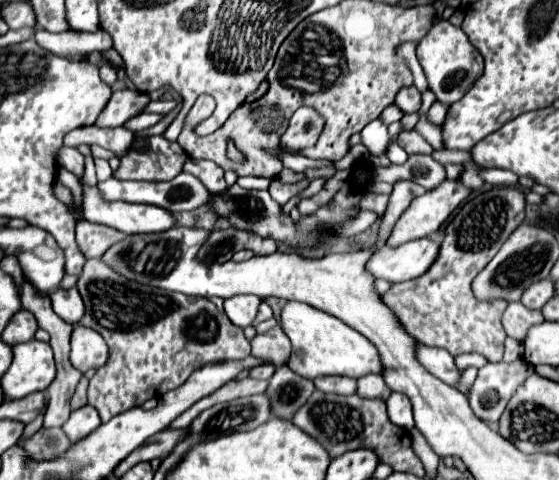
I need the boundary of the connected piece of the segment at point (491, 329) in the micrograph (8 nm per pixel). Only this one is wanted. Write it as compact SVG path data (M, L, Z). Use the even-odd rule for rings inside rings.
M492 187L478 193L480 195L468 199L448 223L436 265L432 265L432 269L416 281L394 283L392 289L384 293L384 303L400 317L404 329L408 329L418 343L446 349L450 355L482 353L488 361L500 361L506 339L502 313L508 303L476 301L470 283L472 277L476 277L476 273L498 253L510 233L522 223L526 203L524 193L514 187Z

